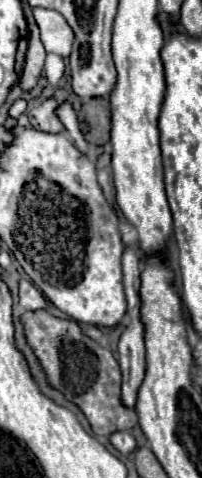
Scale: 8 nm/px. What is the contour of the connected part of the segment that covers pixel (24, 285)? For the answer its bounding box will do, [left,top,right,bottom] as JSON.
[19,279,45,311]

